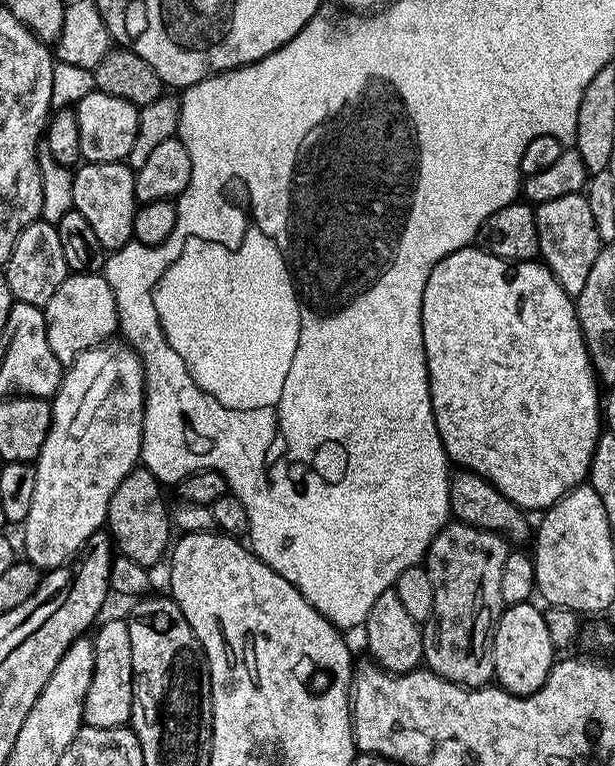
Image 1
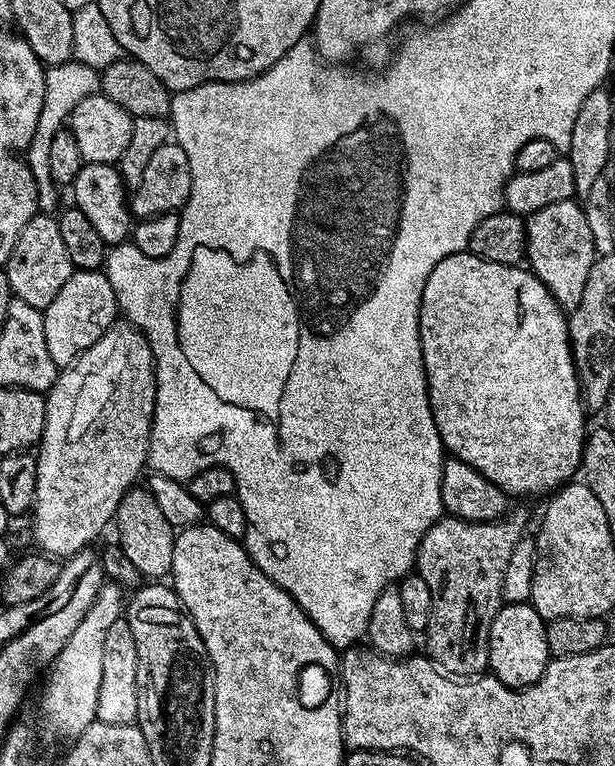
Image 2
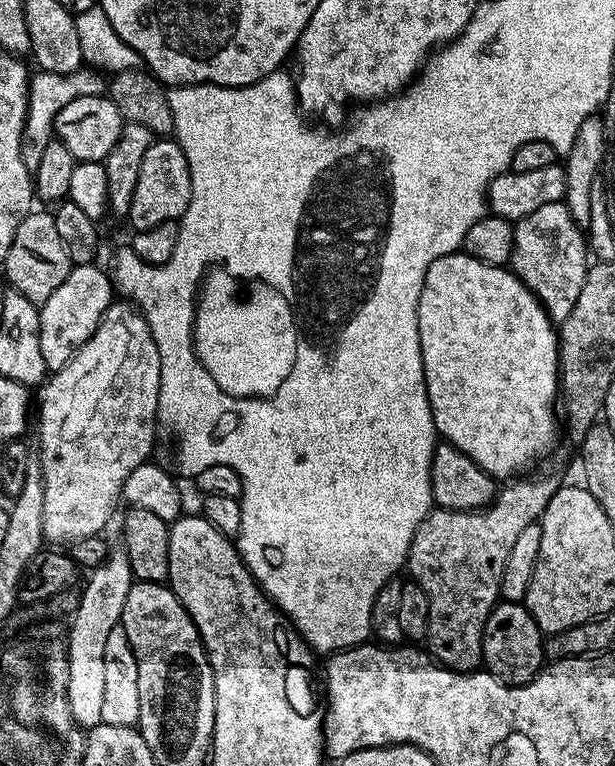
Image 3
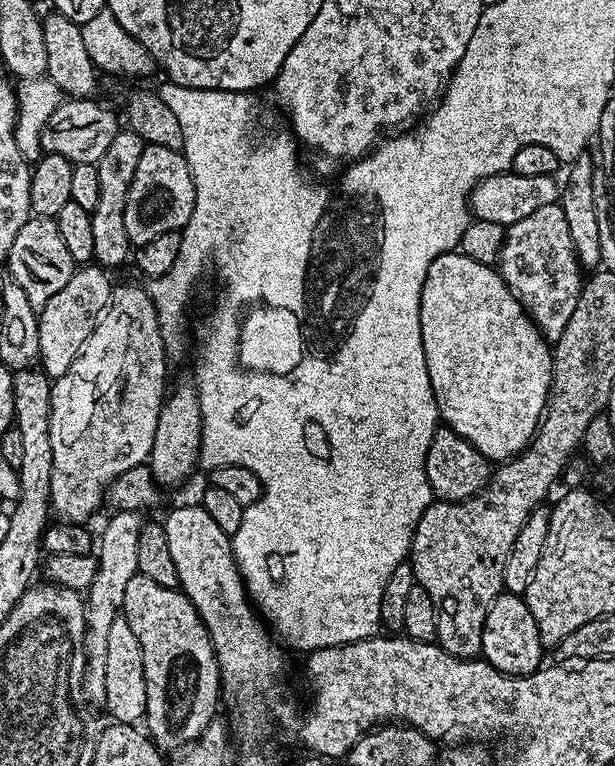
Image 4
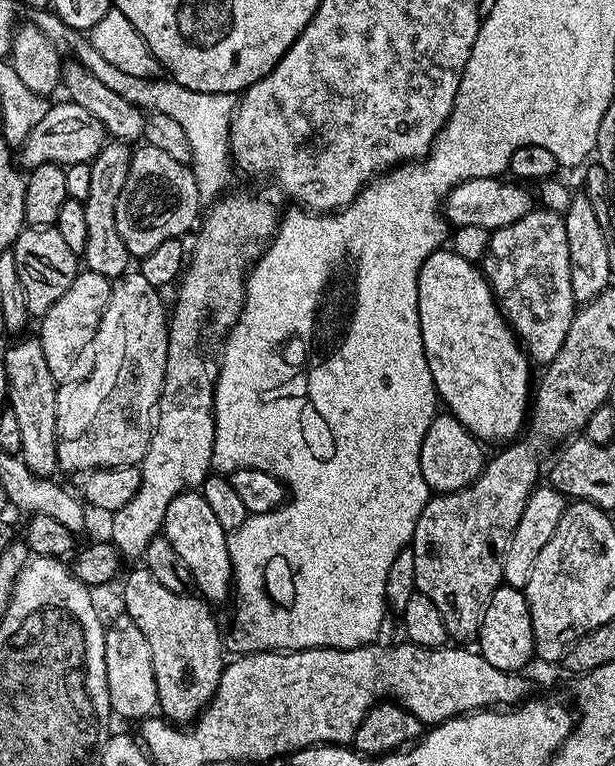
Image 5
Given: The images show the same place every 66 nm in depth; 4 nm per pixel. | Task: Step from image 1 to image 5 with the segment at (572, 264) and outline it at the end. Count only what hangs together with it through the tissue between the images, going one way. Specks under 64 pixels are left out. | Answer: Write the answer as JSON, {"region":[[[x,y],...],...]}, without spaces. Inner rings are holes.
{"region":[[[533,210],[510,226],[495,229],[488,241],[482,271],[524,351],[540,366],[549,364],[562,350],[578,307],[570,290],[570,246],[566,246],[563,215]]]}

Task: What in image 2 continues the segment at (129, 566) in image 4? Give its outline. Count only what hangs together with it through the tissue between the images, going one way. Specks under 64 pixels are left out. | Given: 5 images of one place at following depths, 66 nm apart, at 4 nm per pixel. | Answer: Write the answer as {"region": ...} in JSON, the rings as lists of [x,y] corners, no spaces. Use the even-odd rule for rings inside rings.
{"region":[[[114,582],[101,585],[90,610],[82,614],[82,622],[78,622],[74,634],[66,638],[66,646],[62,646],[47,669],[48,685],[40,696],[40,716],[50,735],[71,741],[97,720],[98,690],[102,684],[102,646],[106,642],[106,630],[110,630],[110,626],[121,619],[125,608],[125,589],[119,588]]]}

